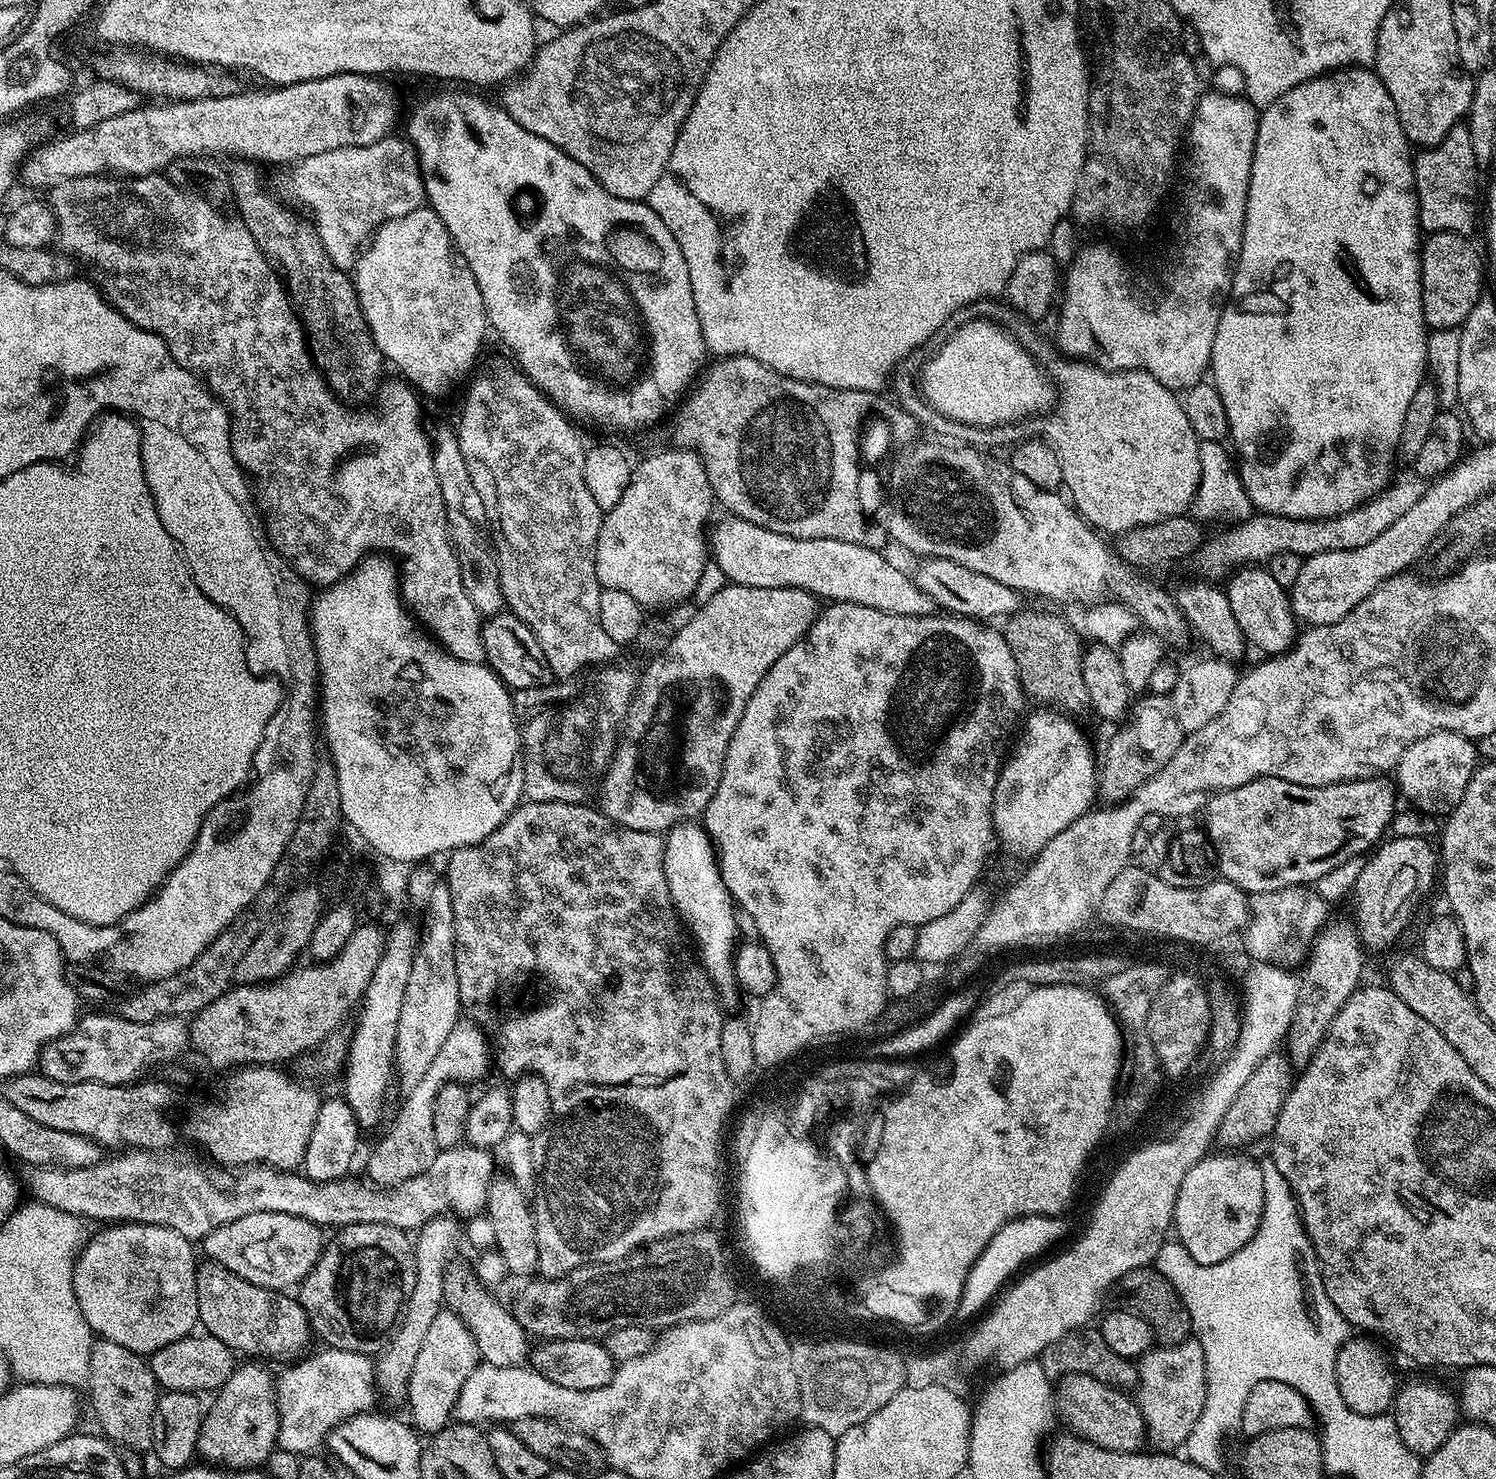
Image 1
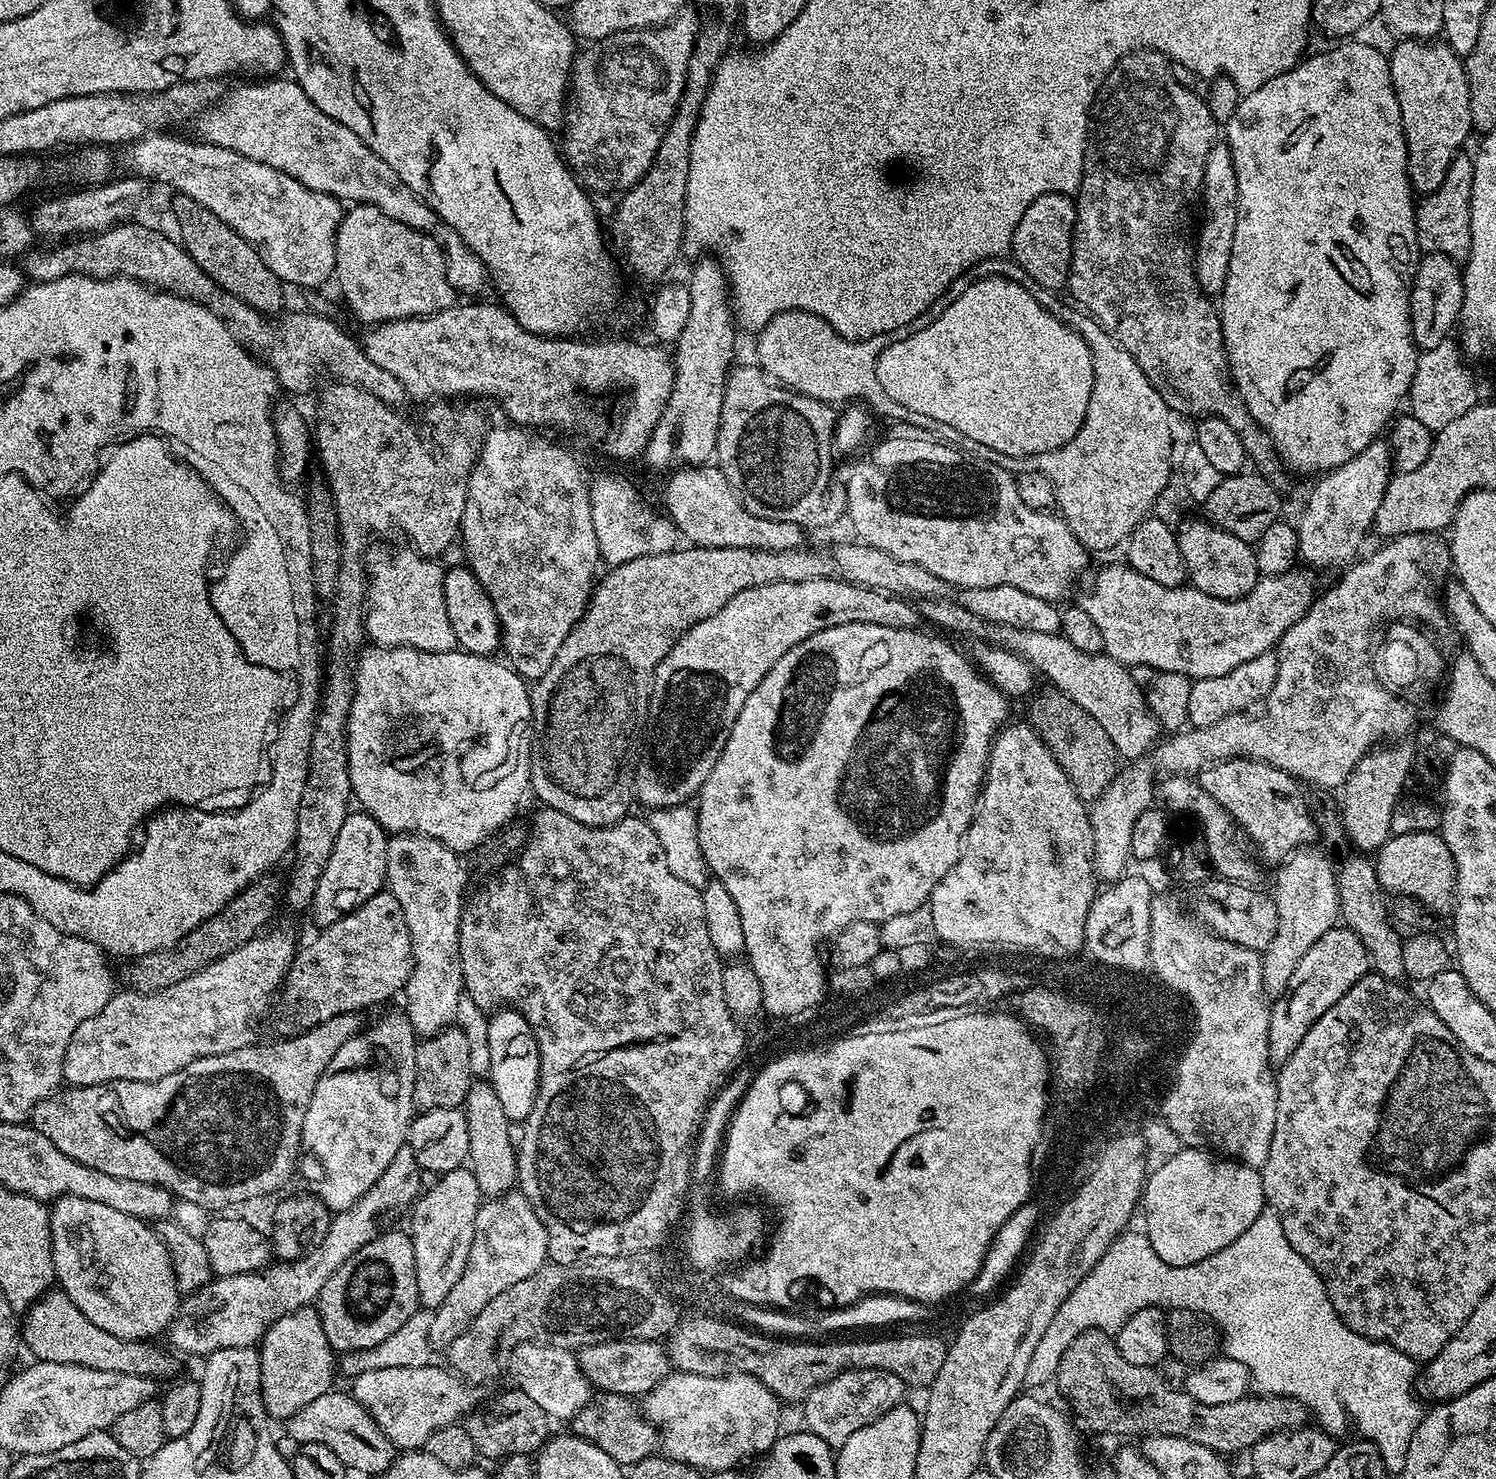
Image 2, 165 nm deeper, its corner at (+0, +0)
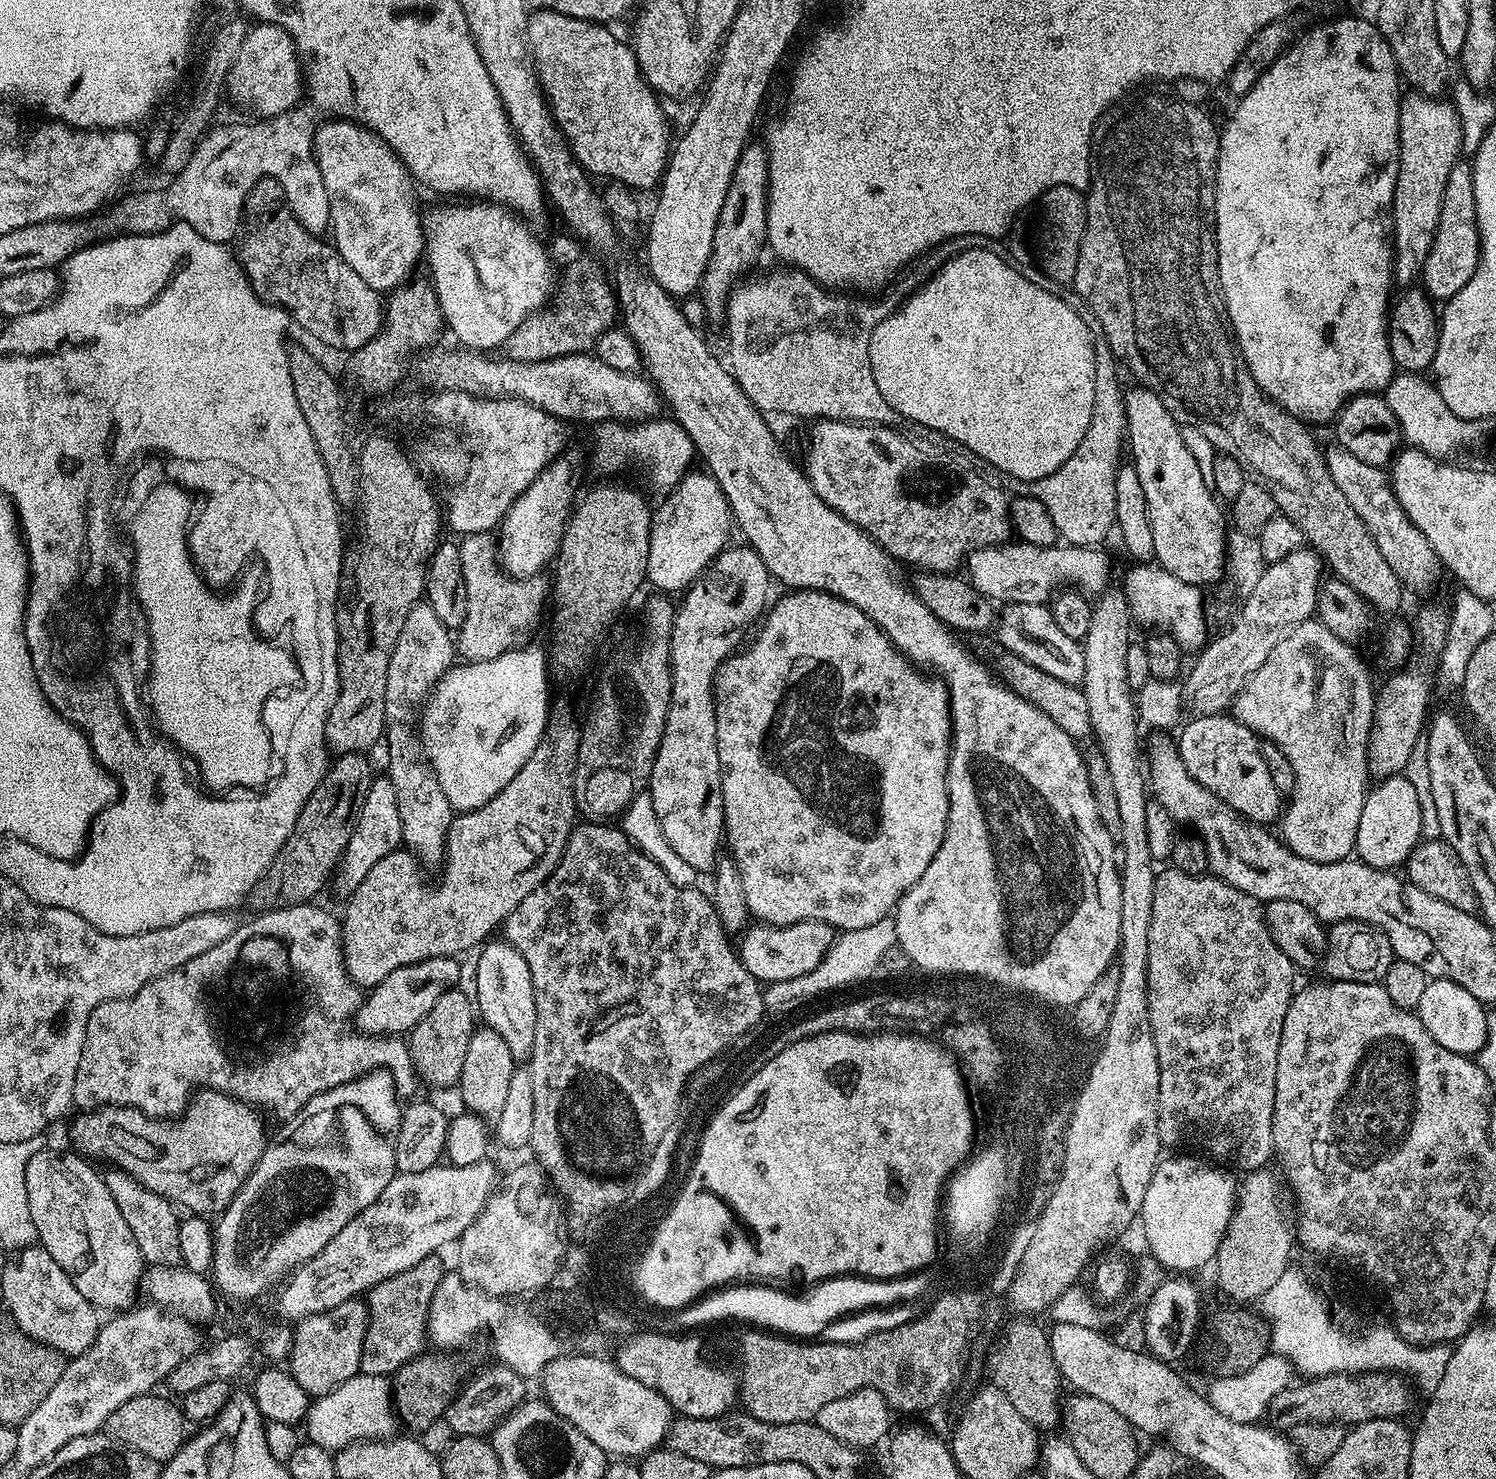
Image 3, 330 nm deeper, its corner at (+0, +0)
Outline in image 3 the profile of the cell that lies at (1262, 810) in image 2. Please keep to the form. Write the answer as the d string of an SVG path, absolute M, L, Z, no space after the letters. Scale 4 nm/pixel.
M1200 714L1192 719L1196 720L1190 721L1188 725L1185 723L1179 729L1180 736L1178 735L1180 757L1186 764L1186 770L1190 770L1192 777L1202 786L1206 786L1206 790L1222 798L1222 802L1230 805L1235 812L1241 812L1247 820L1265 826L1271 825L1271 820L1275 821L1281 815L1282 794L1270 779L1270 766L1266 766L1266 758L1262 758L1261 737L1231 714Z

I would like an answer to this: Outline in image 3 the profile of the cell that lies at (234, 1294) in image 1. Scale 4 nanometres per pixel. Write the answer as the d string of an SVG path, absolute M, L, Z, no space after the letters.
M109 1167L107 1171L103 1173L104 1182L109 1187L119 1213L126 1218L126 1223L134 1234L143 1263L153 1268L177 1267L182 1258L182 1250L178 1246L181 1217L176 1216L177 1209L166 1198L154 1194L154 1190L146 1190L142 1182L138 1182L122 1169Z

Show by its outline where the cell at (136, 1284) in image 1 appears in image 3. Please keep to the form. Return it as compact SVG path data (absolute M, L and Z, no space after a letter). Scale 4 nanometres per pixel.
M52 1150L34 1154L25 1170L28 1207L37 1241L95 1307L125 1311L135 1305L144 1273L134 1234L119 1213L103 1175L94 1170L95 1165L77 1153Z

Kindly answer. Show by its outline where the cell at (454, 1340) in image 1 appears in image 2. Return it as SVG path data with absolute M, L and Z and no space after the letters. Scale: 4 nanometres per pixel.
M519 1190L506 1192L502 1196L483 1201L476 1215L474 1242L470 1242L470 1258L462 1278L454 1282L450 1294L431 1313L428 1321L428 1342L433 1349L447 1350L458 1334L470 1326L482 1309L486 1307L502 1290L510 1290L514 1282L530 1278L548 1260L548 1235L546 1228L536 1214L530 1202Z

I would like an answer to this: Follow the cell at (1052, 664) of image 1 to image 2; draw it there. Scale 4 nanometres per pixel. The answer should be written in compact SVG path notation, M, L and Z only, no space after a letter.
M1056 689L1046 690L1031 702L1028 722L1040 735L1058 766L1062 766L1080 799L1085 802L1097 800L1110 786L1118 771L1118 753L1114 742L1110 742L1110 734L1102 730L1098 721L1072 699L1066 698Z

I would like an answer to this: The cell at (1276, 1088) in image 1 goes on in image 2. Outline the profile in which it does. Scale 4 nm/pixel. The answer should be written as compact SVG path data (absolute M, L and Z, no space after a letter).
M1334 926L1302 958L1298 958L1298 966L1294 966L1294 974L1290 974L1288 989L1279 997L1280 1000L1270 1008L1270 1030L1268 1031L1268 1059L1273 1065L1285 1064L1298 1050L1298 1042L1354 986L1362 977L1369 975L1370 961L1366 946L1362 946L1362 938L1354 934L1347 926Z

